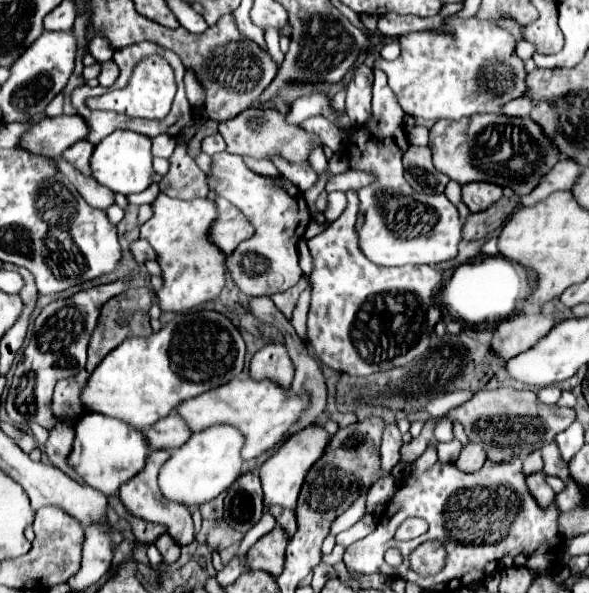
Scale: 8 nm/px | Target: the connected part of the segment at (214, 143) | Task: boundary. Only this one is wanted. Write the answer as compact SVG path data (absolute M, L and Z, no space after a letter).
M217 133L217 135L209 135L203 139L203 153L207 155L215 155L219 151L225 151L225 141L223 137Z

